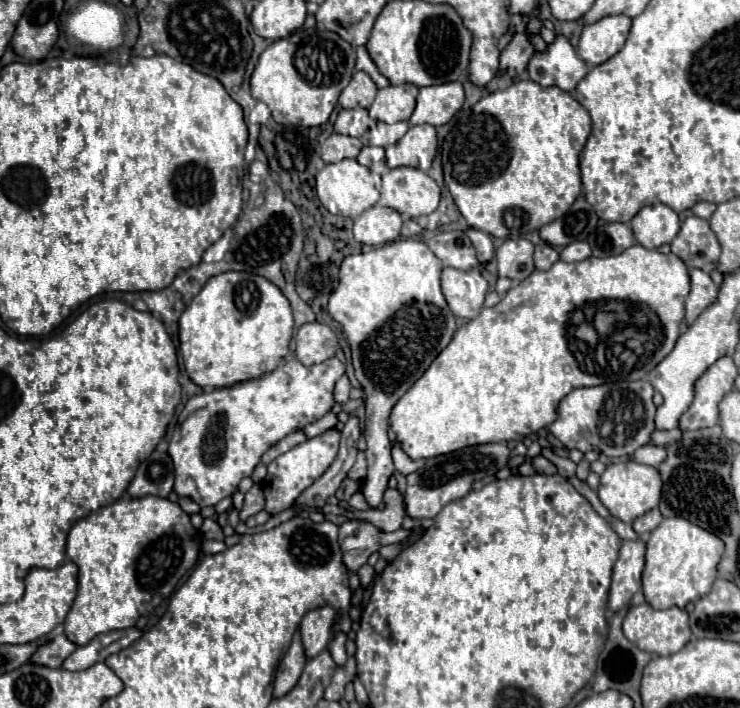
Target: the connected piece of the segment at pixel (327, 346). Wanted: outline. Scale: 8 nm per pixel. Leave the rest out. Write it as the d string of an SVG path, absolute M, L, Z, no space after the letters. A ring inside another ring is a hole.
M304 324L298 328L296 336L296 358L310 366L310 364L320 364L336 354L338 348L338 338L336 334L326 326L326 324Z

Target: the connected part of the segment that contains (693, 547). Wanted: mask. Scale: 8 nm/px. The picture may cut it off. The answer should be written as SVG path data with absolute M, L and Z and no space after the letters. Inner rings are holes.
M664 518L646 542L646 564L642 572L642 592L646 602L656 610L672 606L684 608L688 602L704 598L716 580L716 564L720 562L724 544L718 536L694 526L684 518Z

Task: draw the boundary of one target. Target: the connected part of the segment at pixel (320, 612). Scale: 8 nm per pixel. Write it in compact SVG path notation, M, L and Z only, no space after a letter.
M322 606L316 610L310 610L302 622L300 622L300 634L302 634L302 646L306 658L316 658L332 638L332 622L334 622L334 608Z

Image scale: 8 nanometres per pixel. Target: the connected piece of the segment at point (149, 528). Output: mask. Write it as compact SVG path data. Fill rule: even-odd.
M158 496L120 498L74 524L66 542L66 556L78 566L78 596L64 620L64 634L76 646L88 644L98 634L122 630L136 624L142 614L152 612L172 596L178 582L196 566L200 556L200 534L190 524L190 516L174 502Z

